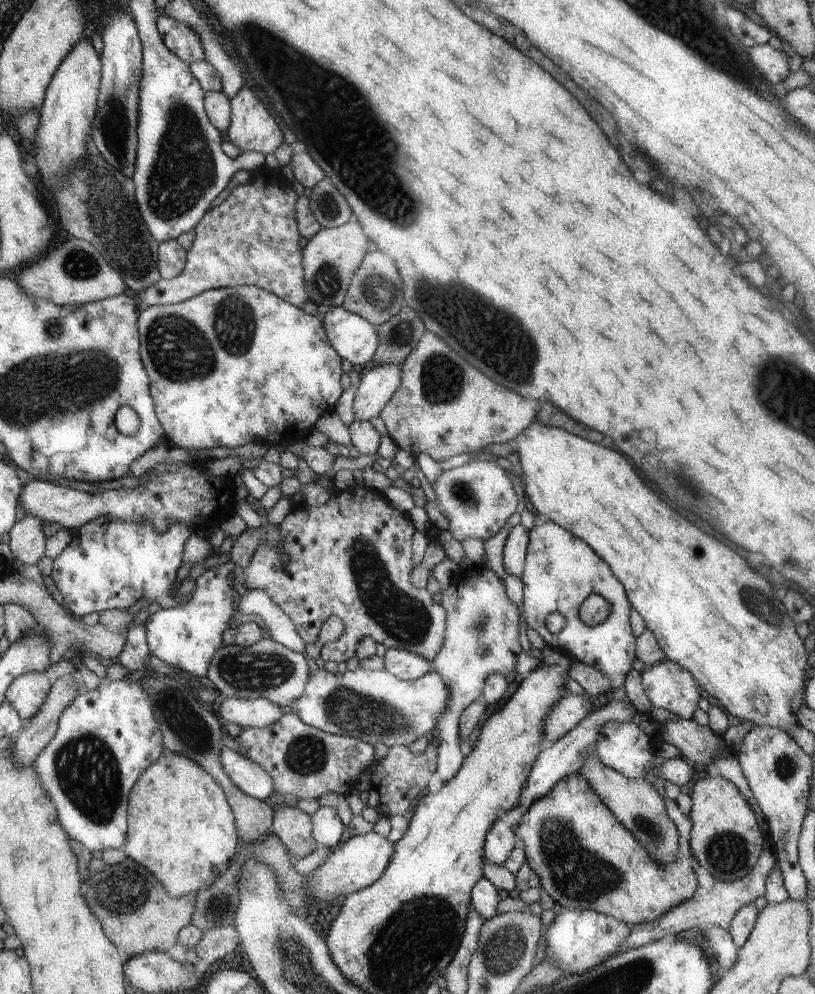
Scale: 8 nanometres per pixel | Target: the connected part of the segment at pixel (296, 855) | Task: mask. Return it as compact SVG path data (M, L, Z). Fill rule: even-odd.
M276 806L272 830L283 841L293 860L302 859L319 848L311 815L297 807Z

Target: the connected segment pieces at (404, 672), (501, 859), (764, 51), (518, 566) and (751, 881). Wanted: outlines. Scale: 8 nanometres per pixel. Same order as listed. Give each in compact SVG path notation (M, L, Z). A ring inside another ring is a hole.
M386 649L382 660L384 669L404 680L419 679L434 669L432 661L428 661L427 658L400 649Z
M496 820L488 831L483 856L492 864L503 866L514 847L520 845L511 822Z
M769 43L753 46L748 49L748 52L752 64L770 84L782 82L791 74L786 53L772 47Z
M516 525L509 530L503 548L503 561L506 572L509 572L510 575L521 578L525 569L528 543L529 530L523 525Z
M770 843L763 855L759 856L754 870L748 872L746 876L732 882L716 881L710 889L699 887L690 899L680 903L678 907L672 907L671 911L668 911L666 915L647 923L638 923L632 926L631 934L627 936L627 939L623 940L617 953L624 952L626 949L638 948L660 939L674 939L677 933L695 926L714 925L728 931L733 916L744 905L754 903L759 896L765 896L768 875L776 865L777 856L773 844Z

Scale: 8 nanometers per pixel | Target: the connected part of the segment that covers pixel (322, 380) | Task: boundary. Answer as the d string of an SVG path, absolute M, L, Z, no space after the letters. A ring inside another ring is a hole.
M254 285L239 287L220 287L201 292L191 299L171 305L150 305L139 311L139 340L142 342L142 359L151 374L151 391L155 397L155 412L159 421L168 433L168 439L180 448L238 448L248 442L274 440L276 434L284 434L292 438L292 442L304 442L306 434L314 426L314 422L328 410L334 410L338 396L342 394L340 378L342 378L342 357L332 346L327 332L318 317L306 314L300 307L282 300L276 293L271 293Z

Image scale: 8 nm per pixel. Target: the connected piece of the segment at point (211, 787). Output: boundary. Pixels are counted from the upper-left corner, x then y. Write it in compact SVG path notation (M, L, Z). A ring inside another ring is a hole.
M170 753L168 756L162 754L162 756L143 773L144 776L140 775L139 778L140 784L136 784L136 788L131 788L132 812L128 812L128 842L124 848L127 856L155 873L172 897L178 898L188 893L203 891L205 888L210 887L216 879L220 878L228 867L234 866L234 859L237 854L236 844L238 844L239 832L236 832L237 824L234 824L234 814L232 814L232 810L230 810L230 806L228 806L228 802L226 802L227 796L224 796L225 789L207 769L202 768L195 760L192 760L191 757L181 754Z

